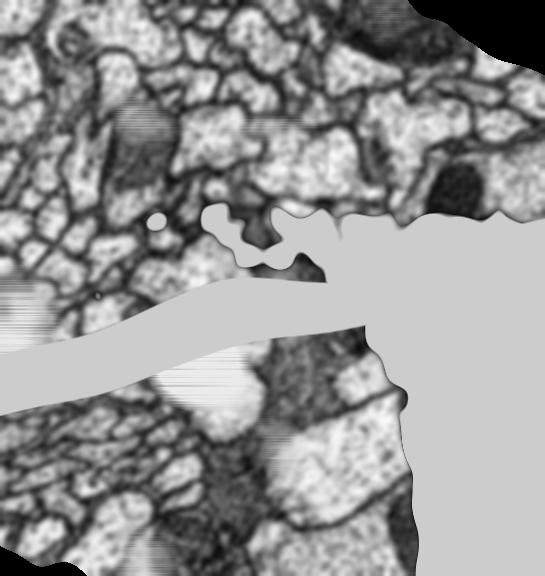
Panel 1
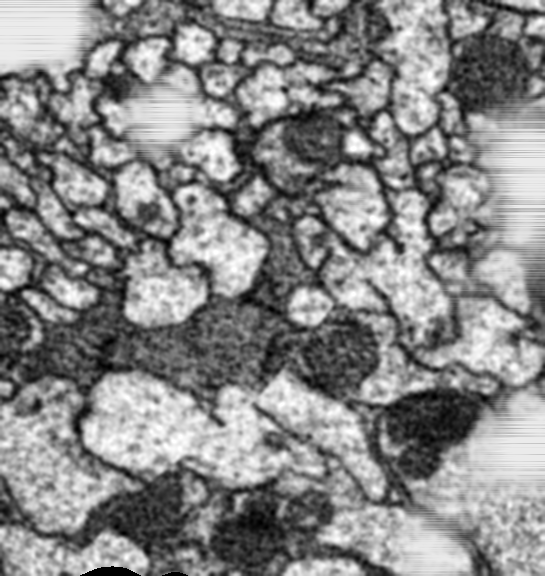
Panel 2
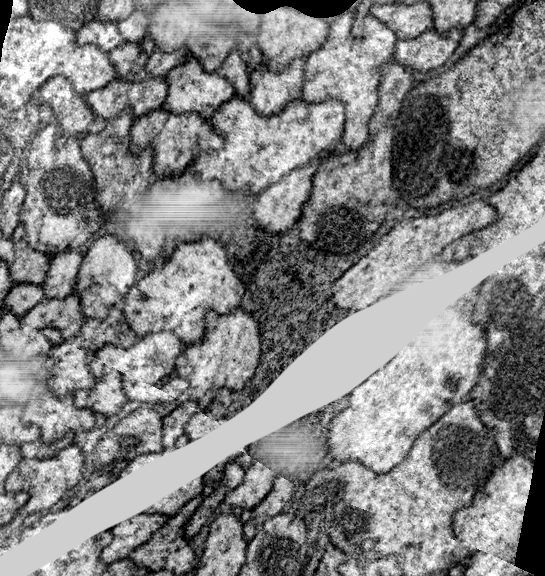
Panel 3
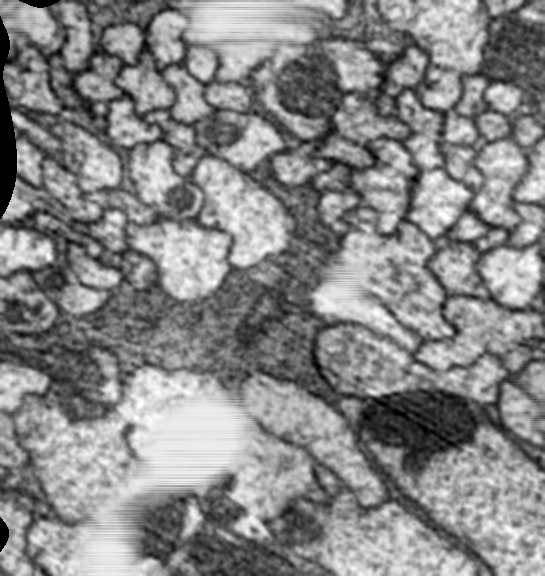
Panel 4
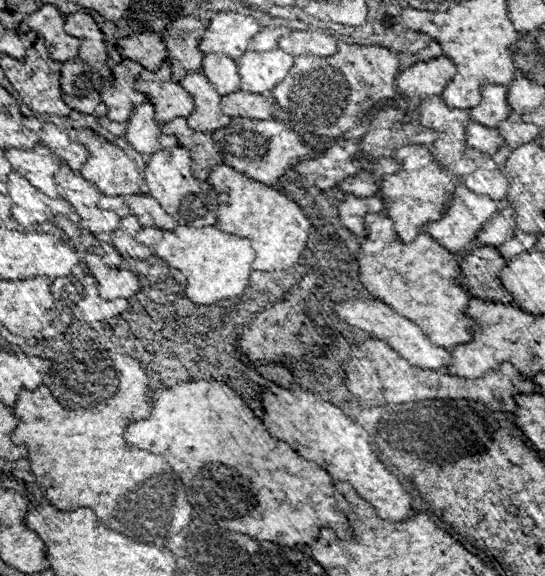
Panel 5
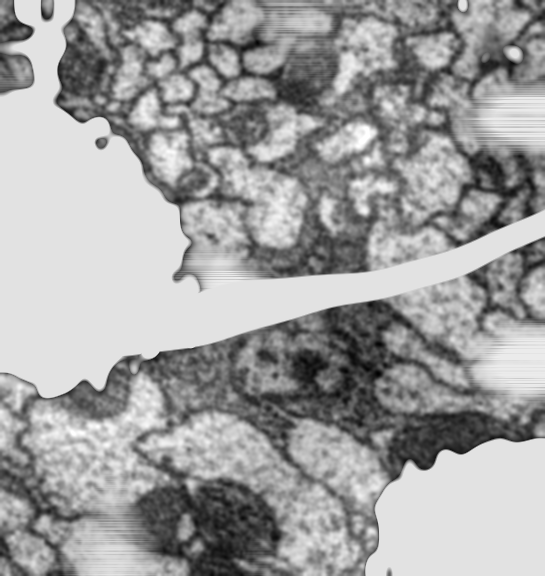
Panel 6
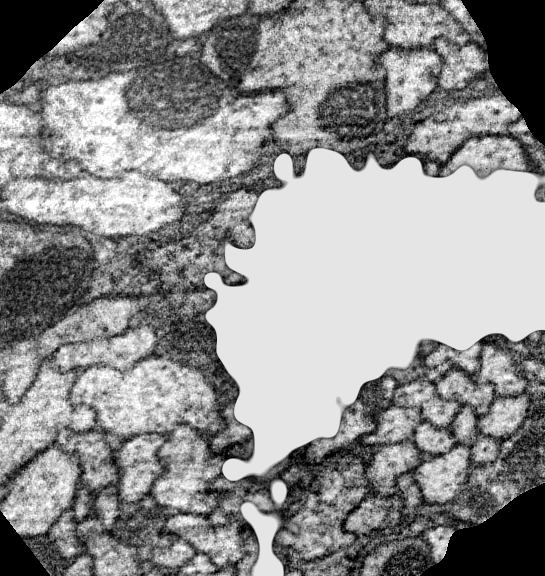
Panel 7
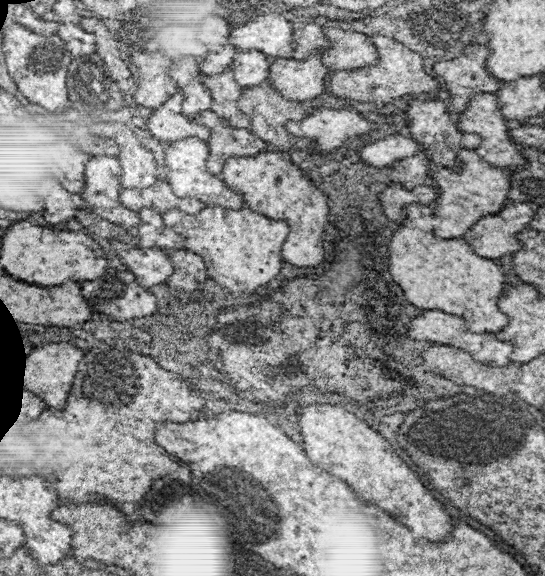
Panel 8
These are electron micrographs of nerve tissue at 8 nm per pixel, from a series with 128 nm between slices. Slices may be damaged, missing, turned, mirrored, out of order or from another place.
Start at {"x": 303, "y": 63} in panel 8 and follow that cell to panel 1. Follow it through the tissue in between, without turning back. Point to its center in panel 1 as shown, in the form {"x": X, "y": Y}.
{"x": 54, "y": 219}

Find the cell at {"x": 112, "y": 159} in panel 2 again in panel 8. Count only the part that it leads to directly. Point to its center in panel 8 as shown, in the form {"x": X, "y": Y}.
{"x": 168, "y": 124}

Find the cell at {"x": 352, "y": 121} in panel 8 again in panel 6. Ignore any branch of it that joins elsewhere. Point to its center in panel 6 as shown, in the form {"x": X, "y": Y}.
{"x": 270, "y": 132}

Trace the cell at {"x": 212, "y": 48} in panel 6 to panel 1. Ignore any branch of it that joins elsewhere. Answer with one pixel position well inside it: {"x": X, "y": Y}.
{"x": 30, "y": 254}

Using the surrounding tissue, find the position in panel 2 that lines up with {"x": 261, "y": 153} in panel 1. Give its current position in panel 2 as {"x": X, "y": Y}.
{"x": 348, "y": 254}

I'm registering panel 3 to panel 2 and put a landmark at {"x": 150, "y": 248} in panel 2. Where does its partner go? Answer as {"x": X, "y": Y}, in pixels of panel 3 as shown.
{"x": 187, "y": 374}

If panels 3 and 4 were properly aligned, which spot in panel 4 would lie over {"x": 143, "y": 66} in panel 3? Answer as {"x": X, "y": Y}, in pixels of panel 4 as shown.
{"x": 439, "y": 142}

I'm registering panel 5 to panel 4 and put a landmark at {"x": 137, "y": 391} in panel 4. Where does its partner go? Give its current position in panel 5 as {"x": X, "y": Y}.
{"x": 147, "y": 400}

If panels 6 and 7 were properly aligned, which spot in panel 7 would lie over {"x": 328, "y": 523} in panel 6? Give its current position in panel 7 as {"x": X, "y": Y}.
{"x": 106, "y": 151}

